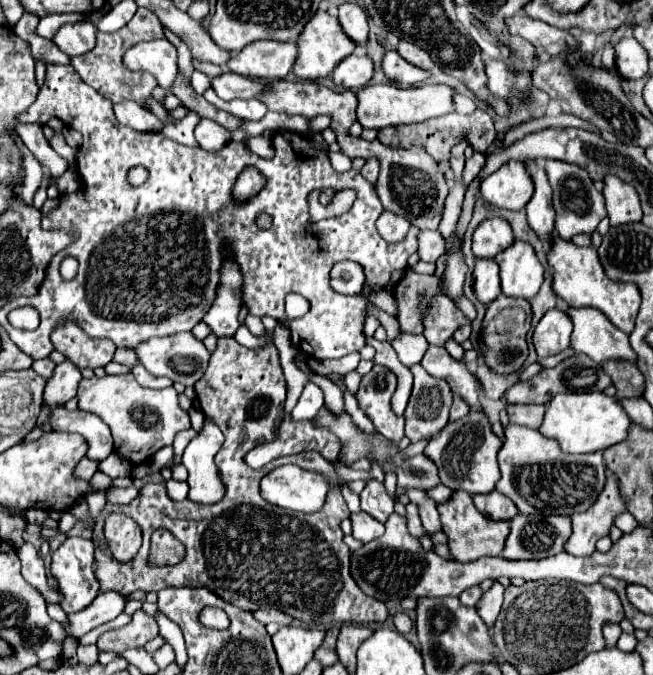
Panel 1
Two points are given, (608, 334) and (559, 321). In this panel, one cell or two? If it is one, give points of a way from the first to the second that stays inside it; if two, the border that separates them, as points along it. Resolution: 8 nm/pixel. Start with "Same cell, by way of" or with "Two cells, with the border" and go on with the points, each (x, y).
Two cells, with the border (567, 313), (570, 316), (570, 319), (573, 323), (570, 347)

